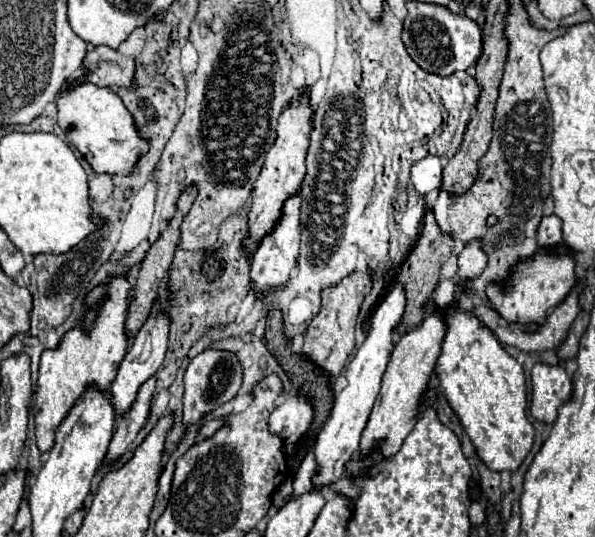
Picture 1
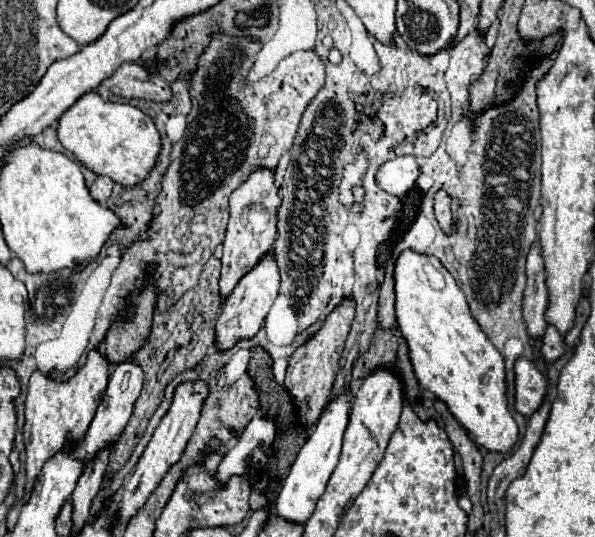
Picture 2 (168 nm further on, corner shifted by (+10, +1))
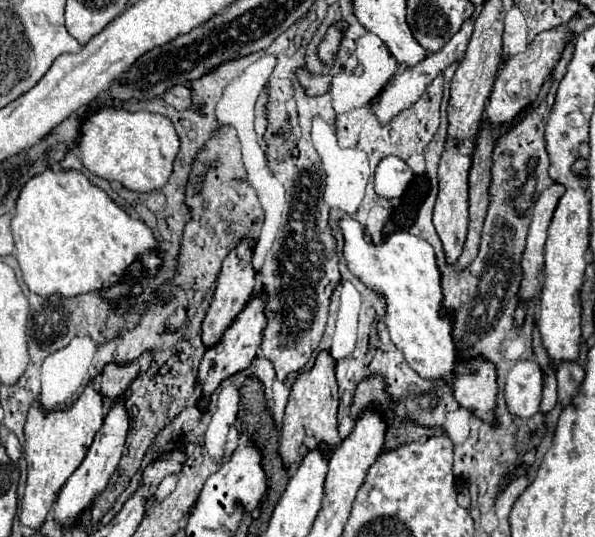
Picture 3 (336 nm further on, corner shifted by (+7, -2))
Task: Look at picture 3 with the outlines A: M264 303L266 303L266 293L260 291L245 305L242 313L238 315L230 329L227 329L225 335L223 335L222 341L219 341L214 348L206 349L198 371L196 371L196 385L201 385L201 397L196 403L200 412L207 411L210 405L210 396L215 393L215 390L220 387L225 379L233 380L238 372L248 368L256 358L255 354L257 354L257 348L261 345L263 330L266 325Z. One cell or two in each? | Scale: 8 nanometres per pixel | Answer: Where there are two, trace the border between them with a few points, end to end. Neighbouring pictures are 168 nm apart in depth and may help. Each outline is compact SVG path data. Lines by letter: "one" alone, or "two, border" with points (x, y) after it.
A: one

